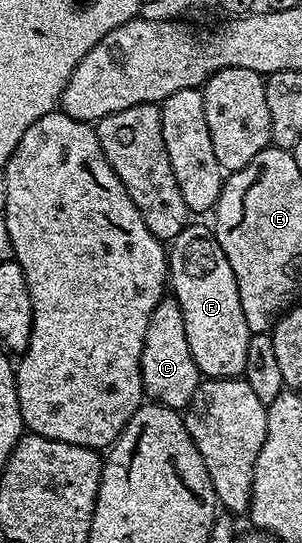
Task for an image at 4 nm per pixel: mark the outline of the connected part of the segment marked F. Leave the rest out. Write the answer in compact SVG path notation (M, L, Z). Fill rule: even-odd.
M188 223L170 242L169 289L185 315L185 339L189 339L189 351L193 351L200 374L207 379L243 377L252 331L241 311L233 267L208 226Z

